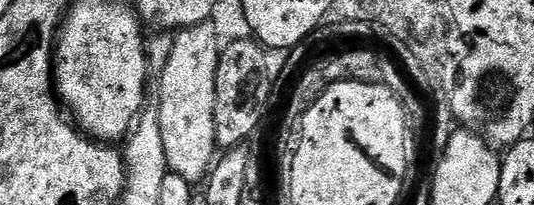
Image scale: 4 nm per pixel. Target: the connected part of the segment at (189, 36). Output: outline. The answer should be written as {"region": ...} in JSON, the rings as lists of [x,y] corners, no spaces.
{"region":[[[210,21],[185,27],[175,32],[175,36],[170,59],[158,76],[163,148],[169,172],[182,177],[187,183],[200,185],[207,180],[218,155],[214,105],[220,47],[214,25]]]}

